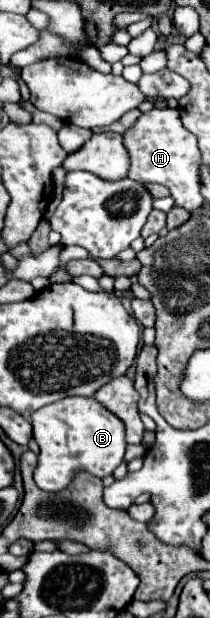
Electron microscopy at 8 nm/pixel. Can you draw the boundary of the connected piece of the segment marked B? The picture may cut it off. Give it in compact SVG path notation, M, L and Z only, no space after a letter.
M64 397L32 413L34 439L40 447L34 481L42 491L58 493L70 485L78 471L88 471L100 479L112 475L124 461L126 427L124 423L100 405L94 397Z

